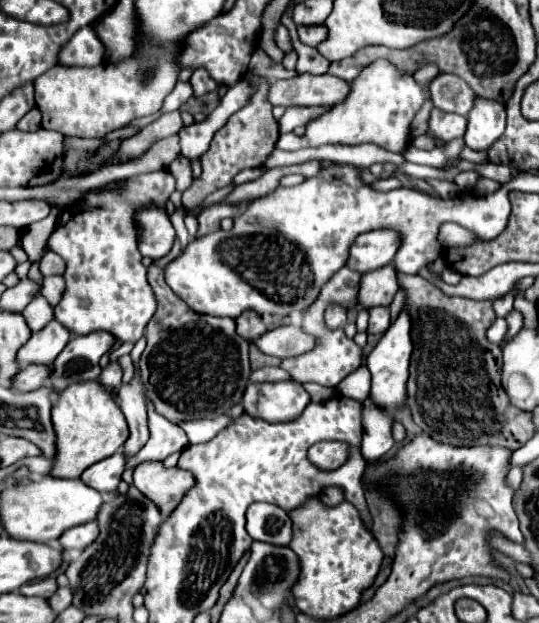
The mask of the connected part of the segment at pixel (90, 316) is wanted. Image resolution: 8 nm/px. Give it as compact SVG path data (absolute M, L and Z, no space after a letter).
M157 170L112 183L59 212L57 228L47 240L47 248L67 264L63 274L65 292L63 300L55 306L55 320L75 334L107 330L121 342L137 342L143 336L147 322L155 314L157 300L137 248L135 210L151 204L163 208L173 190L173 174Z

